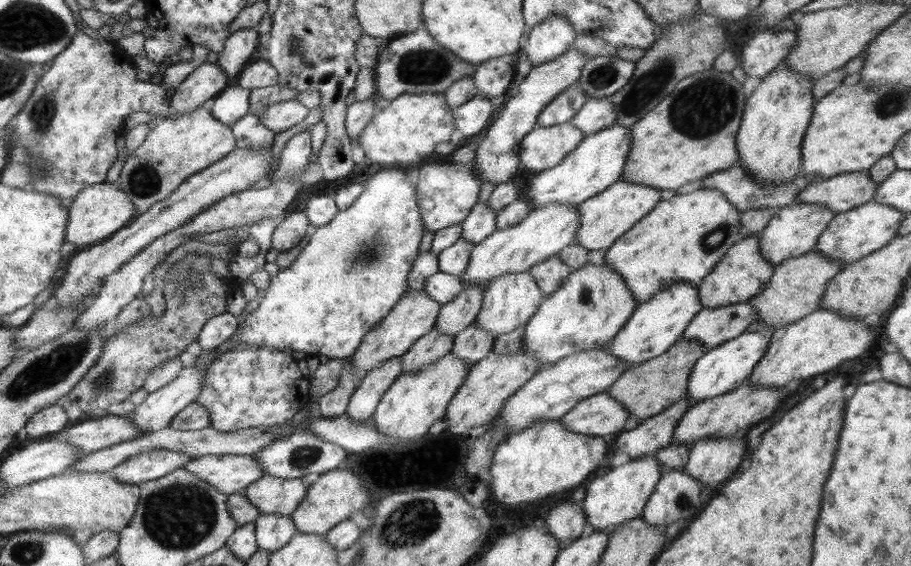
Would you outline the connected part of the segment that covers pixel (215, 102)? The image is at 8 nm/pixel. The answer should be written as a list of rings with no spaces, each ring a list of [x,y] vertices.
[[[229,84],[208,105],[212,117],[232,127],[242,116],[249,112],[250,89],[238,87],[238,84]]]

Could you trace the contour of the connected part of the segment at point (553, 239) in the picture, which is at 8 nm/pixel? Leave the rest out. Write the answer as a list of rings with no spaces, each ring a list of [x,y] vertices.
[[[569,202],[552,203],[546,206],[532,207],[529,213],[516,226],[502,230],[496,229],[482,242],[474,245],[468,267],[461,274],[465,286],[479,284],[488,286],[497,276],[529,271],[532,266],[558,255],[559,252],[573,244],[580,228],[578,204]]]

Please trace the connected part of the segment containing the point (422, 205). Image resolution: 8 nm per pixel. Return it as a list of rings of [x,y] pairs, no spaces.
[[[446,163],[446,164],[426,164],[426,166],[420,166],[419,177],[417,183],[416,192],[416,203],[418,204],[421,219],[424,225],[424,230],[431,230],[436,232],[442,230],[447,226],[458,224],[468,216],[471,208],[477,203],[478,197],[480,196],[480,190],[482,188],[482,179],[479,178],[473,163]]]

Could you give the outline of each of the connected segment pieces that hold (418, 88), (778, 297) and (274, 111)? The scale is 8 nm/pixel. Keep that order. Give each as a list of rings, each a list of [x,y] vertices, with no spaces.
[[[422,26],[418,30],[406,33],[401,37],[389,40],[383,52],[378,55],[375,66],[376,90],[386,100],[394,100],[399,94],[422,94],[422,93],[438,93],[444,94],[453,82],[462,77],[470,77],[475,73],[479,64],[470,64],[458,58],[453,52],[438,44],[427,29]]]
[[[817,250],[800,257],[788,258],[784,263],[774,267],[767,286],[749,299],[749,303],[757,310],[755,321],[778,329],[808,316],[820,307],[819,302],[825,293],[826,285],[843,266],[844,263],[824,257],[822,252]]]
[[[294,99],[284,100],[265,108],[261,123],[272,133],[282,133],[308,116],[309,108]]]

